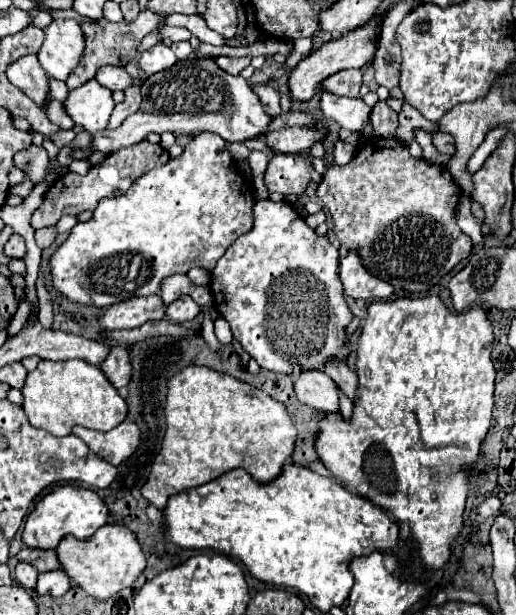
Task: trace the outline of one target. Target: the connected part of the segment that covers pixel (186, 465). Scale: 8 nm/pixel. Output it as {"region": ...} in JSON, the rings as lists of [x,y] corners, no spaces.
{"region":[[[187,366],[169,382],[165,404],[167,434],[141,494],[163,510],[171,494],[203,486],[221,474],[243,468],[255,482],[275,480],[295,450],[297,430],[285,406],[229,374]]]}

